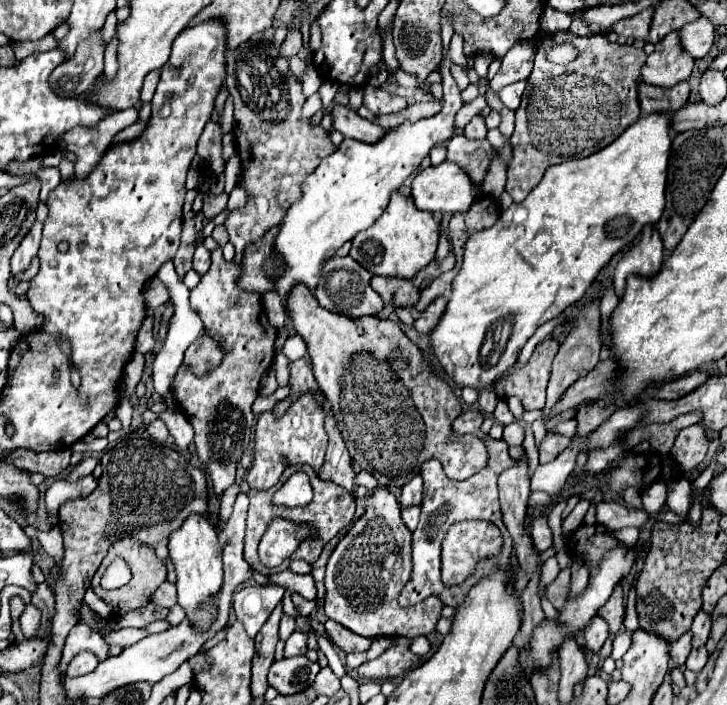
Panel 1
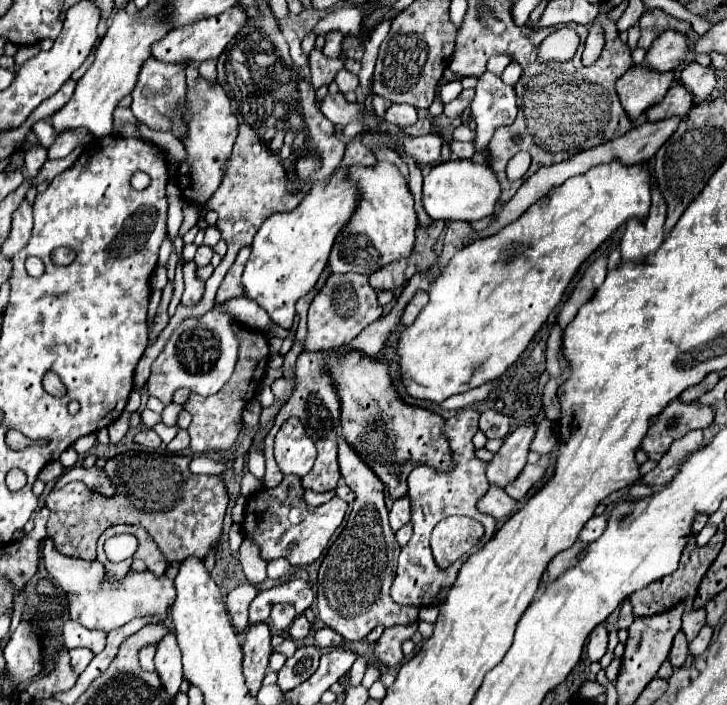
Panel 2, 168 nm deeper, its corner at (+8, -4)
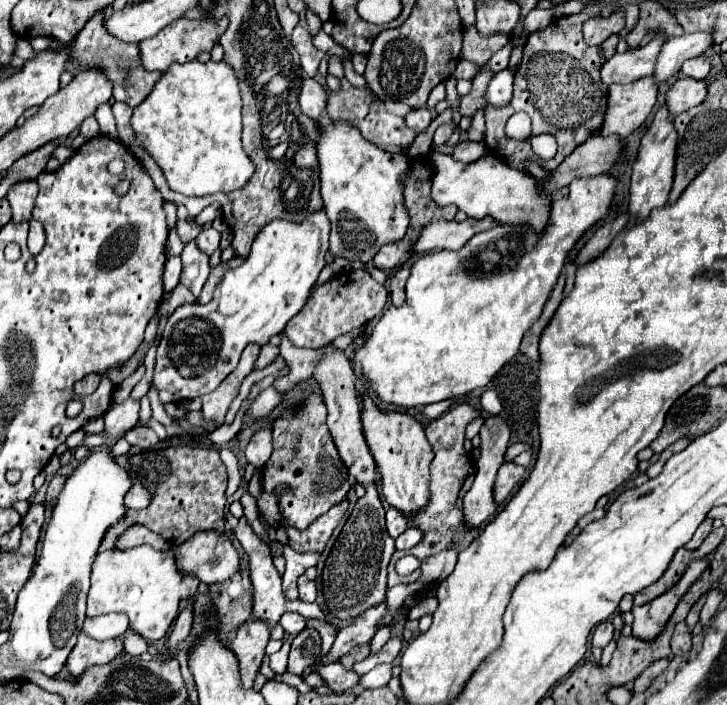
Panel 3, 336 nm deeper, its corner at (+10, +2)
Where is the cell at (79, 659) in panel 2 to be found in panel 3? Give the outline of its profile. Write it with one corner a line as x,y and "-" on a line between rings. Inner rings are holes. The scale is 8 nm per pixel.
81,633
77,639
77,645
73,647
73,651
69,655
67,673
71,679
79,679
89,667
111,663
121,653
123,653
121,639
97,641
97,639
89,639
89,635

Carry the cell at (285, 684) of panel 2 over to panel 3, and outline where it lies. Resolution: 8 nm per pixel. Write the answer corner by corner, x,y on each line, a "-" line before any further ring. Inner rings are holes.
305,627
301,633
295,635
291,643
291,655
289,655
289,673
301,675
305,667
313,665
317,661
317,655
321,653
321,637
319,631
313,627

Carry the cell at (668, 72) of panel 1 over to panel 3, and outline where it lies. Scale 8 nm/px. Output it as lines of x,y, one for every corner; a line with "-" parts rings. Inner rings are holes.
643,77
631,85
611,85
609,95
607,95
607,113
605,113
605,123
601,123
601,131
595,131
599,135
617,135
625,139
631,135
635,129
643,125
643,121
649,117
653,105
657,101
657,85
653,83
651,77

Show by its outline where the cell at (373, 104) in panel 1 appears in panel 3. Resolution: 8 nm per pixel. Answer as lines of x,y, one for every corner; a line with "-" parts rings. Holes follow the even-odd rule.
411,109
411,113
405,117
405,121
407,121
407,125
409,125
413,131
421,133
421,131
425,131
425,129
429,127
429,123
433,121
433,113
431,113
429,109

